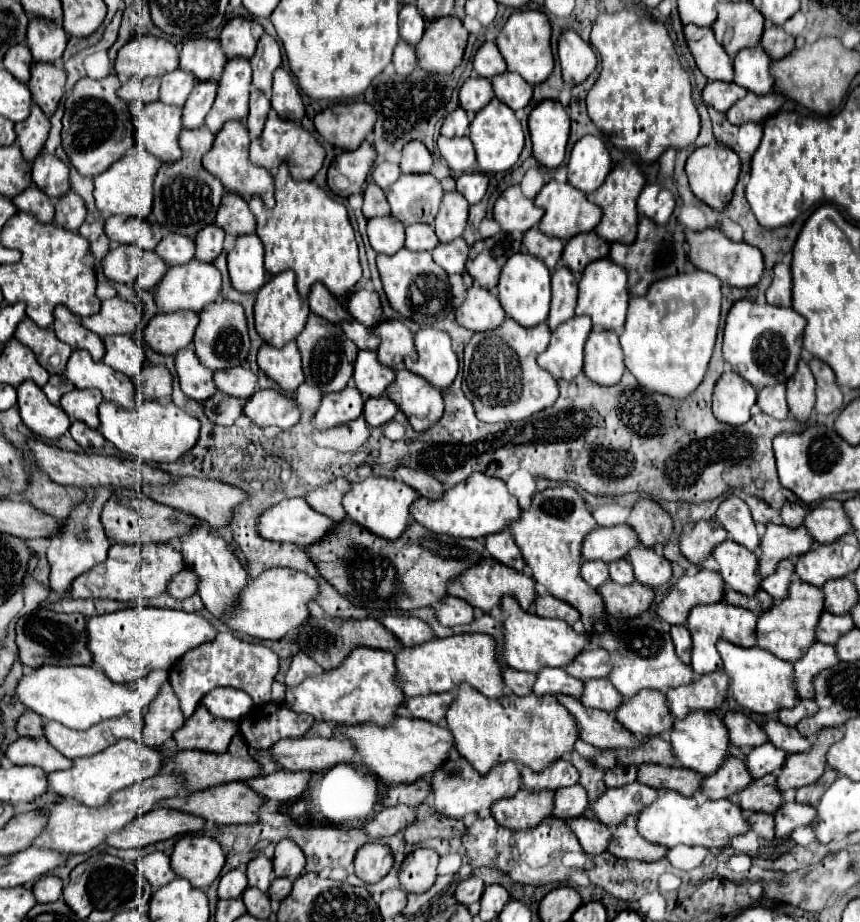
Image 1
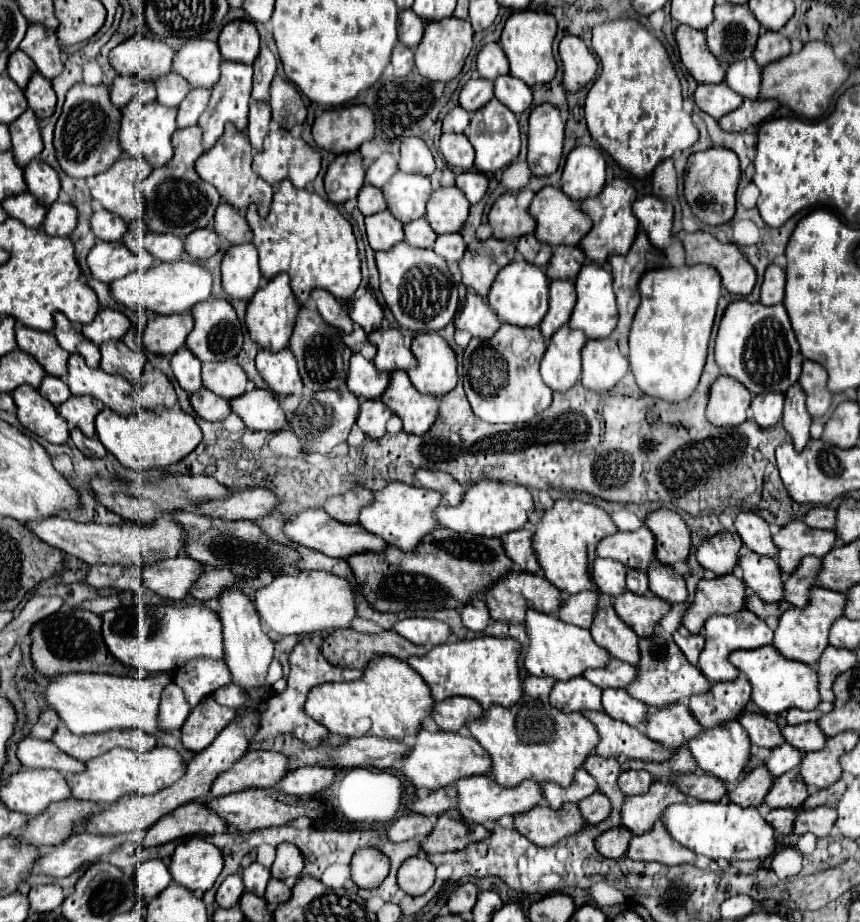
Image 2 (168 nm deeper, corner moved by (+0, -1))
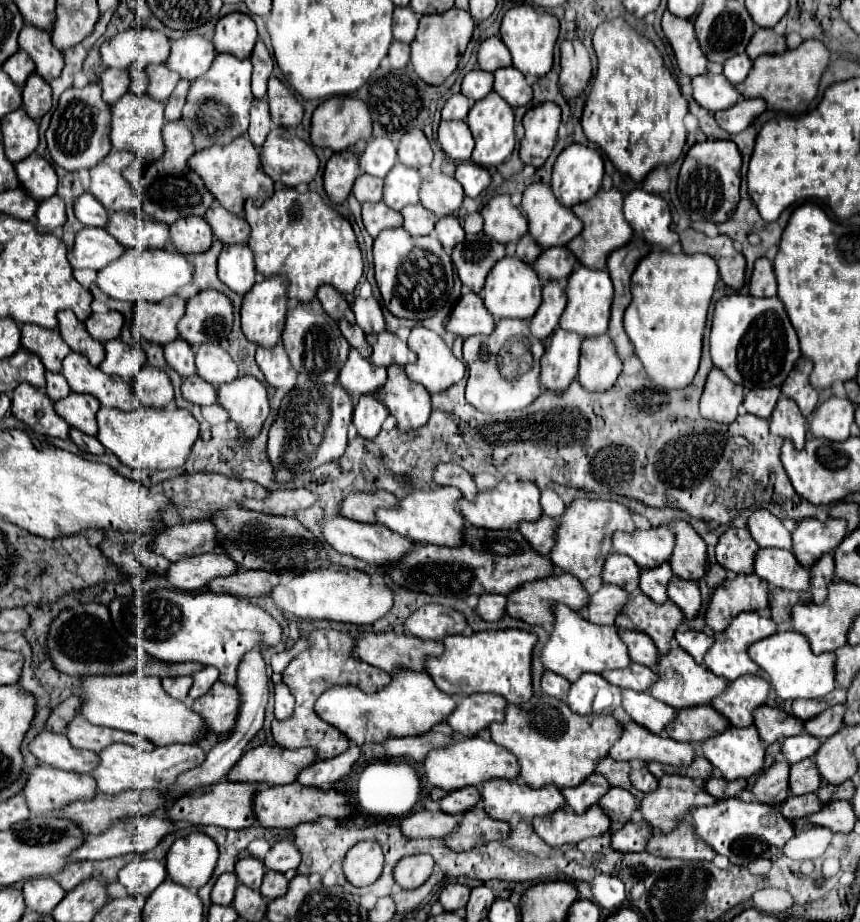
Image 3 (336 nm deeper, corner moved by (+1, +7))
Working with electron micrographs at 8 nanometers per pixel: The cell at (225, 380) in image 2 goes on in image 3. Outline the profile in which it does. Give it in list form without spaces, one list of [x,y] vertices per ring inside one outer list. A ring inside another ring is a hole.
[[[199,345],[195,349],[195,365],[197,375],[213,387],[229,383],[237,377],[237,365],[221,345]]]

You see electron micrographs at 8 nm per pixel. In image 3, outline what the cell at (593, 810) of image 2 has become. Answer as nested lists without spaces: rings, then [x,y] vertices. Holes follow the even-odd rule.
[[[611,787],[599,807],[611,817],[613,823],[619,823],[619,825],[625,825],[631,821],[633,813],[639,811],[639,801],[635,795],[631,795],[627,789],[619,789],[619,787]]]

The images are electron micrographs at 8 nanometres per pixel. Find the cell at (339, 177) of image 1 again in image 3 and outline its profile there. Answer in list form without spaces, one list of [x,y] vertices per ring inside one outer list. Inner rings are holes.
[[[349,151],[333,153],[327,161],[323,174],[323,187],[333,203],[343,203],[351,193],[355,179],[361,175],[357,155]]]

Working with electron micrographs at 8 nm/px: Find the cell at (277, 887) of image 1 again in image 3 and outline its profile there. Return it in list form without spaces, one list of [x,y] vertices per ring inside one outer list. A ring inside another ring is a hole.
[[[267,871],[265,877],[263,877],[263,885],[261,885],[261,895],[265,899],[277,899],[281,895],[287,893],[287,885],[289,881],[283,877],[283,873],[277,873],[277,871]]]

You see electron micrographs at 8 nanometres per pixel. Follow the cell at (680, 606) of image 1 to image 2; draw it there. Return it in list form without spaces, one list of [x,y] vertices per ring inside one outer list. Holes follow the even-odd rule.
[[[730,573],[714,579],[702,579],[696,587],[696,599],[682,617],[682,625],[690,633],[700,633],[706,617],[716,613],[730,615],[740,611],[744,607],[744,597],[744,581]]]

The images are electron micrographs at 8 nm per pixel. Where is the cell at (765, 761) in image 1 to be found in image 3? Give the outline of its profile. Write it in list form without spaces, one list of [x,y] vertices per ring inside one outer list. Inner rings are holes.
[[[801,733],[801,735],[795,735],[795,737],[789,737],[783,741],[783,755],[791,761],[791,763],[797,763],[801,759],[809,759],[809,757],[815,757],[817,749],[823,745],[823,739],[817,739],[809,733]]]

